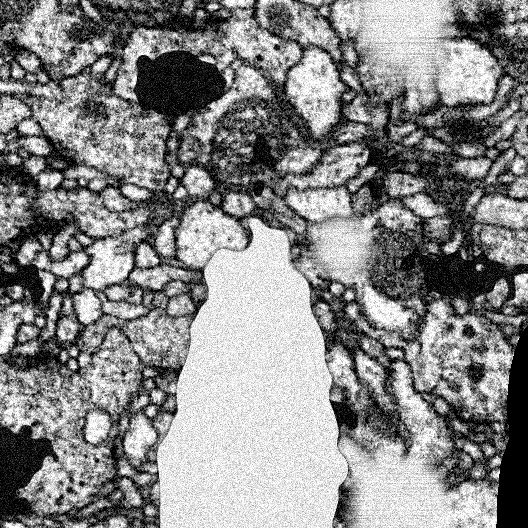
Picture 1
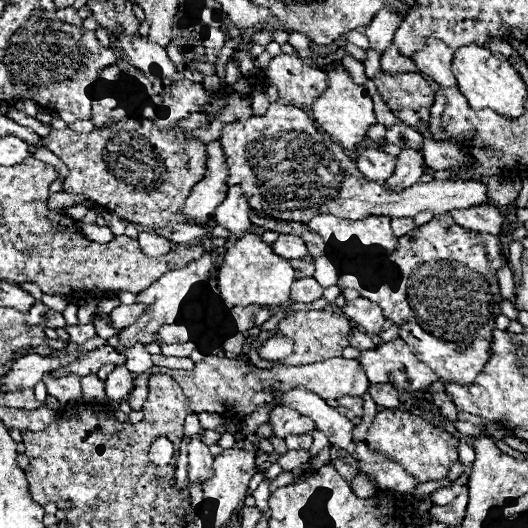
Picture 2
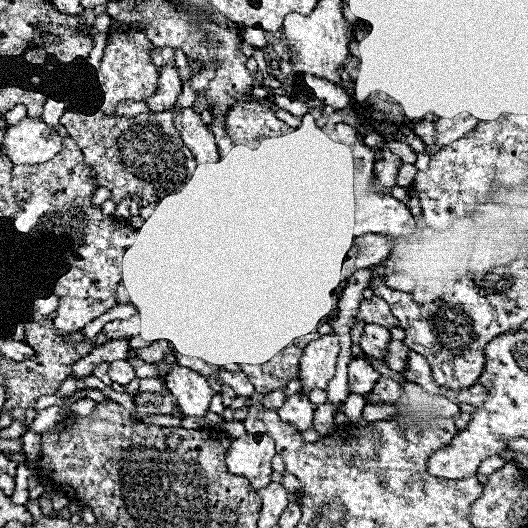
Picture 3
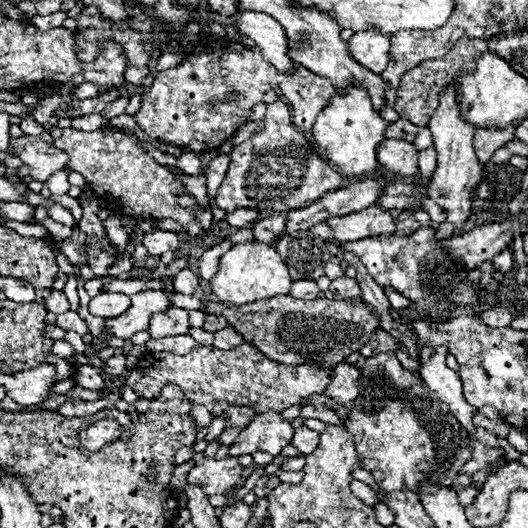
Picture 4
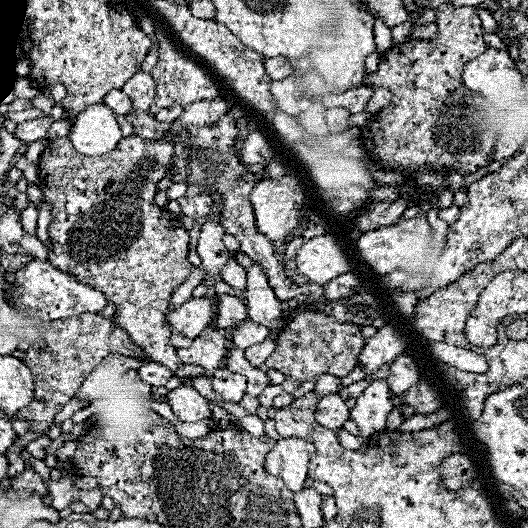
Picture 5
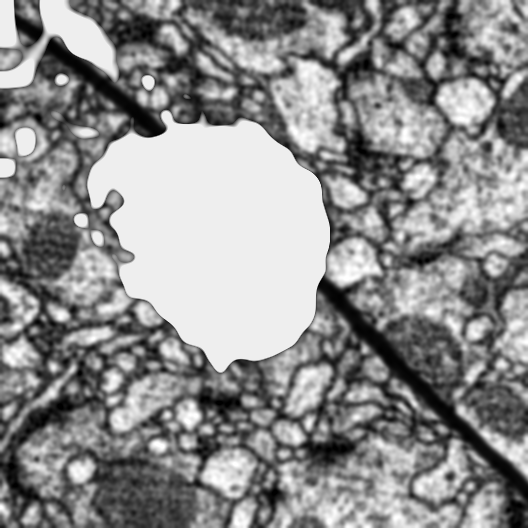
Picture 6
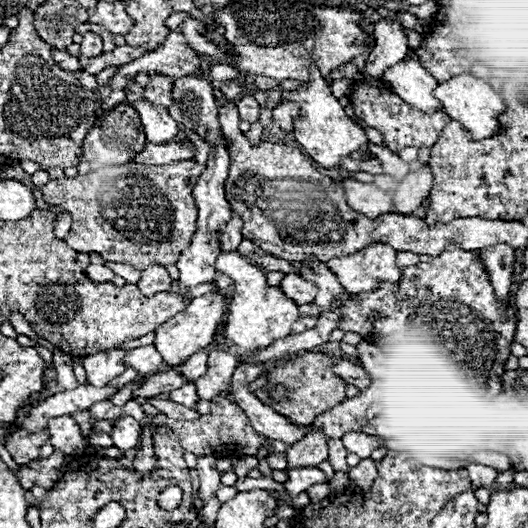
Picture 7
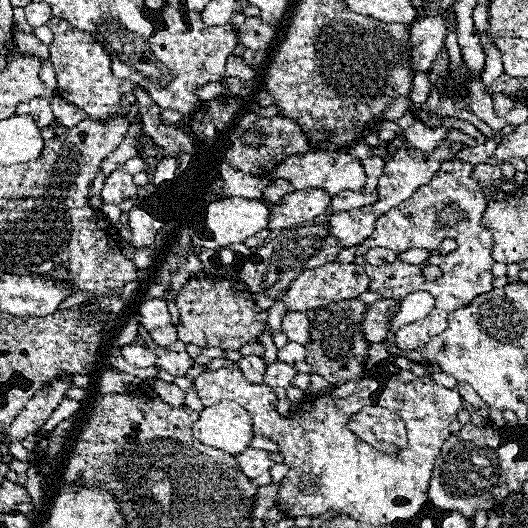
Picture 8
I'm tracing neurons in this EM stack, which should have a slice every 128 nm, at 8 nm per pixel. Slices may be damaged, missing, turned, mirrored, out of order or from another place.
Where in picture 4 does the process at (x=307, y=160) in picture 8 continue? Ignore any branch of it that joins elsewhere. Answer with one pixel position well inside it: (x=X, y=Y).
(x=373, y=223)

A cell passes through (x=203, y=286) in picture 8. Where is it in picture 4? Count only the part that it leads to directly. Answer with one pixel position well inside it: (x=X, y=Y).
(x=321, y=332)

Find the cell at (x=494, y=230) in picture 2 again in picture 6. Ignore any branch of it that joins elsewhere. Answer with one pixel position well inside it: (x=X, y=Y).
(x=494, y=267)

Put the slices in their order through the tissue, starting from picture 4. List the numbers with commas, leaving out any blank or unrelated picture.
4, 1, 2, 7, 6, 3, 5, 8

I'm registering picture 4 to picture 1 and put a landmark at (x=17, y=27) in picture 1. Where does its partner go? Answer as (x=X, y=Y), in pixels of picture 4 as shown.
(x=42, y=72)

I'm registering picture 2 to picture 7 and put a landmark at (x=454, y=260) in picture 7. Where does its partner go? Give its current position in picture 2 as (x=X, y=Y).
(x=455, y=223)

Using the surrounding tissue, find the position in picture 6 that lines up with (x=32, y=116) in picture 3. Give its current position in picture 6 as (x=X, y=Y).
(x=39, y=111)

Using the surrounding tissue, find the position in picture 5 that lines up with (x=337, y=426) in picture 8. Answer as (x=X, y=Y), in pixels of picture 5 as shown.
(x=411, y=465)

